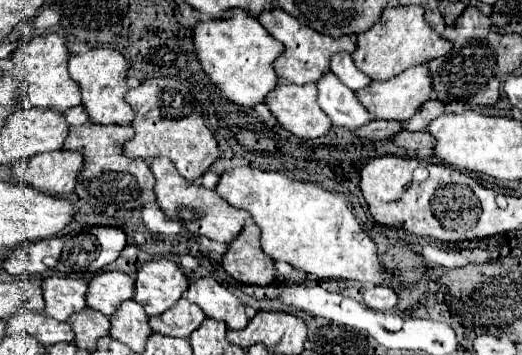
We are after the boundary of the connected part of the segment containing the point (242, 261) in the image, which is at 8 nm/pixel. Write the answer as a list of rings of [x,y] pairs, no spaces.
[[[255,223],[245,225],[241,235],[229,243],[223,255],[223,269],[239,283],[267,285],[275,279],[273,259],[263,253],[259,245],[259,227]]]

